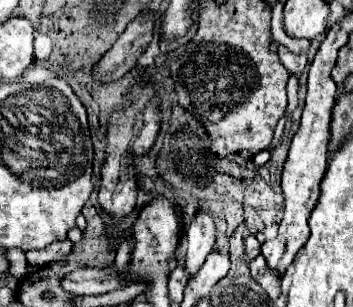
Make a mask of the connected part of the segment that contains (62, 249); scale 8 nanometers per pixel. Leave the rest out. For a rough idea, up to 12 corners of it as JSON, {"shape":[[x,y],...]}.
{"shape":[[70,240],[28,250],[28,264],[36,268],[56,262],[72,250]]}

